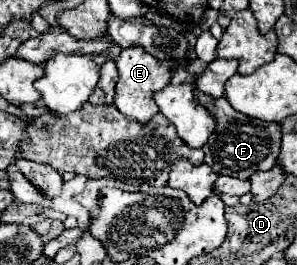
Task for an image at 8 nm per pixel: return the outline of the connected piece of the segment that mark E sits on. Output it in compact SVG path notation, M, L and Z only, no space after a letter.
M127 47L123 53L115 59L119 81L117 81L117 93L115 93L115 107L139 123L147 123L155 113L159 113L159 107L153 101L153 93L161 91L171 81L171 61L159 61L151 53L139 47Z

